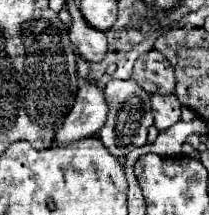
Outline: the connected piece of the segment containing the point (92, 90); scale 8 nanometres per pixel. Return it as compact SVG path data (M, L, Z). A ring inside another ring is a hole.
M90 82L84 84L78 90L76 104L66 116L64 126L58 130L54 144L66 146L70 142L96 136L106 122L106 112L108 112L108 106L104 100L104 92L96 84L90 84Z

